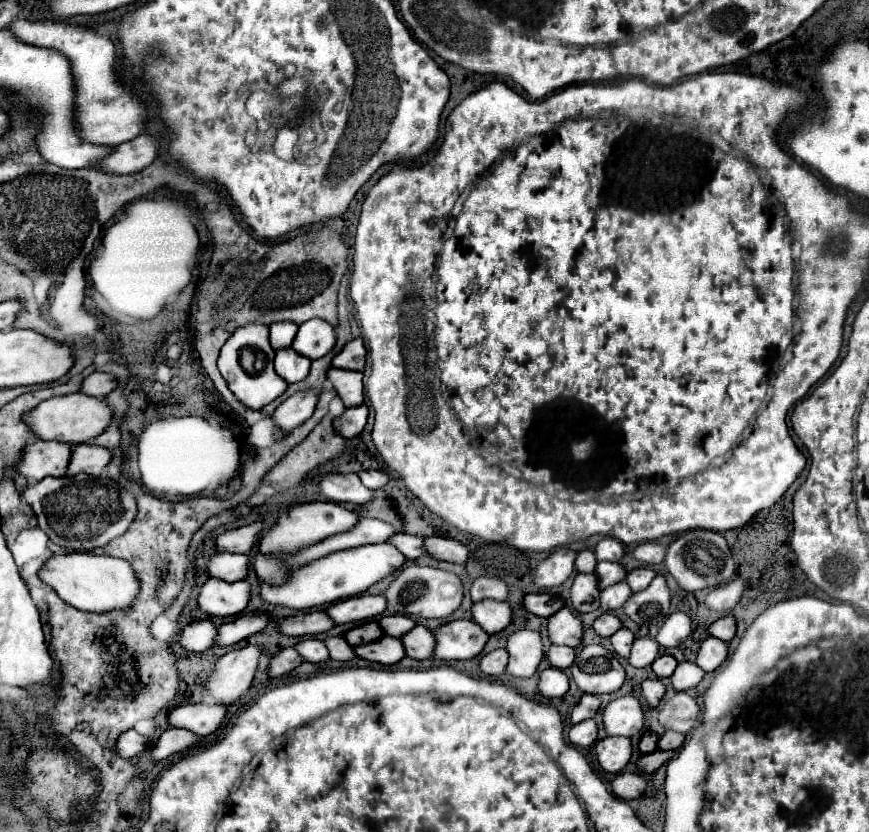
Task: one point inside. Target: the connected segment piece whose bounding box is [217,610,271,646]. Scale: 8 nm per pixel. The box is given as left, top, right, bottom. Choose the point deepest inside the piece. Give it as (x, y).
(248, 624)

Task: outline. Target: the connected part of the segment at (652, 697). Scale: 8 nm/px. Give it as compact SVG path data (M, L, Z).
M645 680L643 686L641 686L641 690L643 690L645 700L647 700L649 706L653 706L653 708L655 708L655 706L661 702L661 698L665 696L665 684L663 684L661 680Z

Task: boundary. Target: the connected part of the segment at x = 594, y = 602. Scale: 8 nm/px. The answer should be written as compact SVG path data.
M577 574L571 588L571 604L577 612L593 612L599 608L599 586L595 574Z

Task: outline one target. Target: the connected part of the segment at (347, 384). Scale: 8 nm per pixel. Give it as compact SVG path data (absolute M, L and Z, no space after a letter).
M331 368L327 372L327 378L347 408L363 404L363 374L361 372Z

